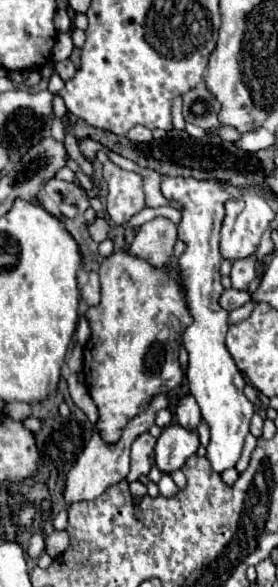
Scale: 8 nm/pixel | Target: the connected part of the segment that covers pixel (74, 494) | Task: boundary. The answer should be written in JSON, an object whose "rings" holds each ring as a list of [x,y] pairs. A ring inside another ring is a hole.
{"rings":[[[158,394],[158,396],[154,396],[154,400],[150,402],[150,406],[148,406],[144,412],[140,412],[138,416],[134,416],[134,418],[126,424],[124,432],[122,432],[122,436],[120,436],[120,440],[118,440],[116,444],[108,444],[108,442],[104,442],[102,436],[100,436],[100,430],[96,428],[94,434],[92,434],[92,438],[90,438],[90,442],[86,444],[84,452],[80,454],[78,462],[76,462],[76,464],[72,466],[72,470],[68,472],[66,492],[64,492],[66,502],[94,500],[94,498],[98,498],[106,488],[110,488],[110,486],[114,486],[116,482],[124,480],[126,474],[128,474],[130,444],[132,444],[140,434],[148,432],[148,430],[154,426],[156,414],[158,414],[162,408],[168,408],[168,406],[170,406],[170,400],[172,400],[172,398],[170,398],[168,394]]]}

